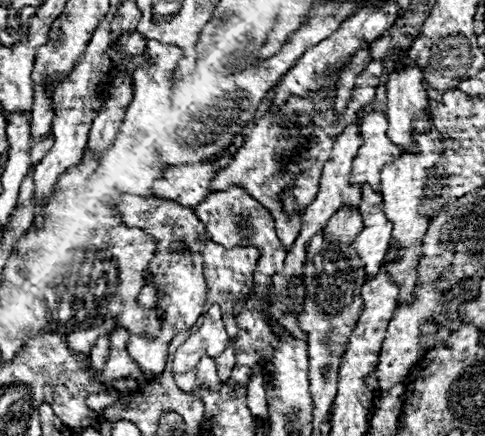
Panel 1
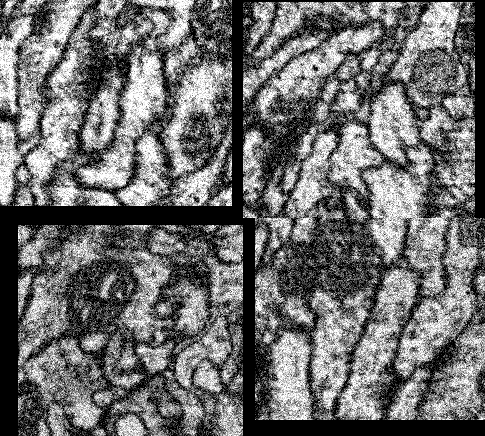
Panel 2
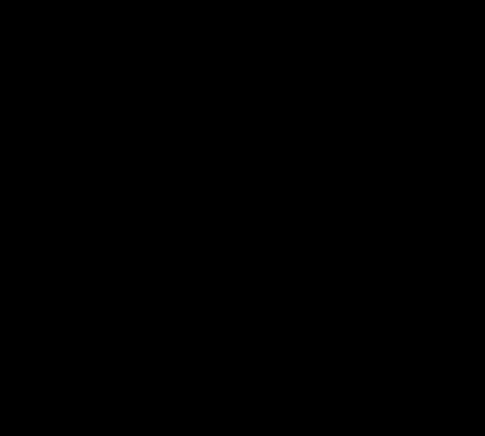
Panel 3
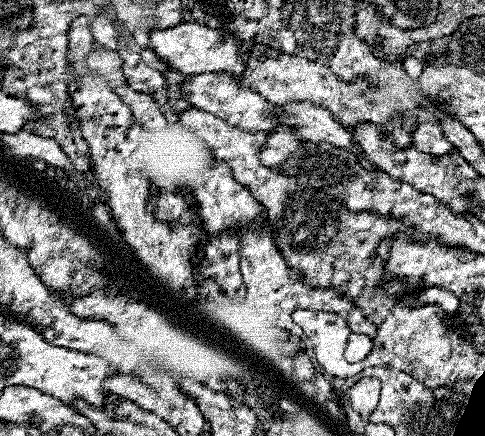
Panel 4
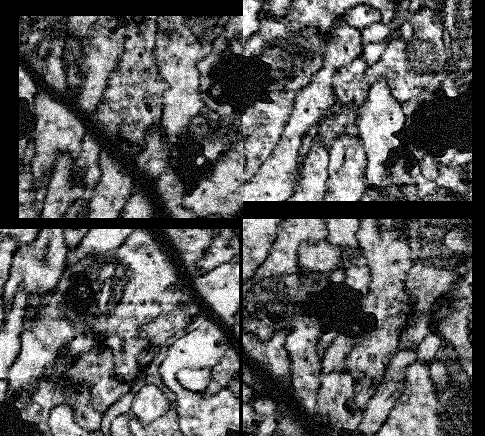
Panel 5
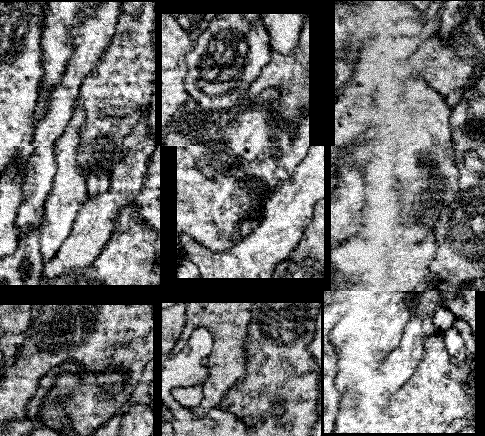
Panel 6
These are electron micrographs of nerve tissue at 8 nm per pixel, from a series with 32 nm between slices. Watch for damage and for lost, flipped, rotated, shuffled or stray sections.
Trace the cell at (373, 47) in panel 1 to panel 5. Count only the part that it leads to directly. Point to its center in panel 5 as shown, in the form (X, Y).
(376, 33)

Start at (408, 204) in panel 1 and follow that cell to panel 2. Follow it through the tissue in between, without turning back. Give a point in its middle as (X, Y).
(397, 189)

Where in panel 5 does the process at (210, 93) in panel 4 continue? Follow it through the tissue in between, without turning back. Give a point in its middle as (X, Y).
(347, 177)

